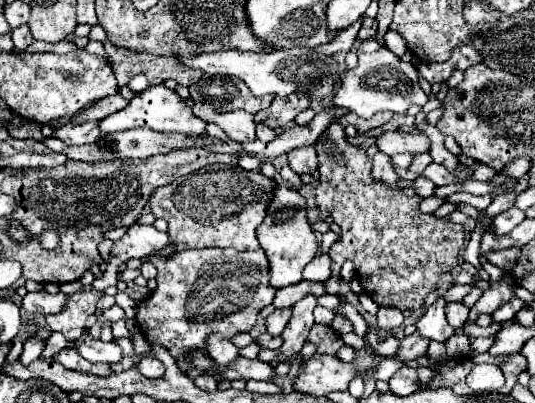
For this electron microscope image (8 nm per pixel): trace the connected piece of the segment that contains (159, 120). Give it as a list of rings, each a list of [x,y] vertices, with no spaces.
[[[149,86],[143,90],[139,96],[135,96],[127,108],[107,116],[105,120],[99,122],[99,128],[103,134],[113,134],[119,130],[131,130],[131,128],[141,128],[147,126],[155,132],[183,132],[183,134],[203,134],[207,122],[197,118],[193,110],[187,106],[187,102],[175,92],[165,86]]]

